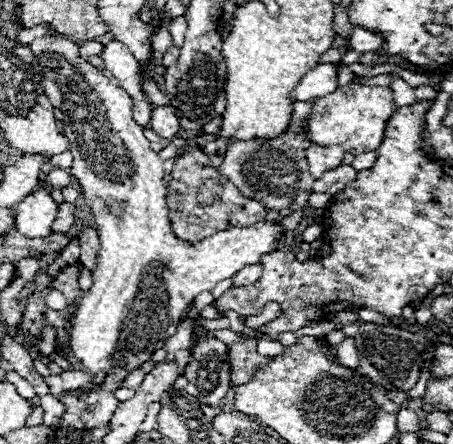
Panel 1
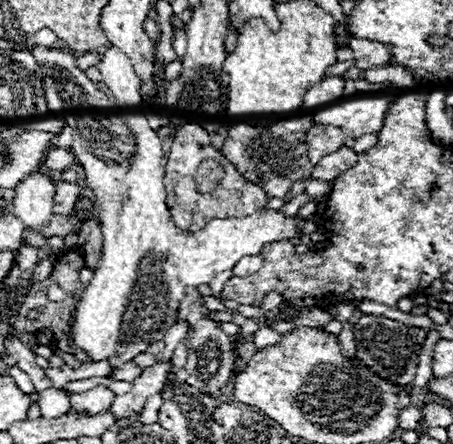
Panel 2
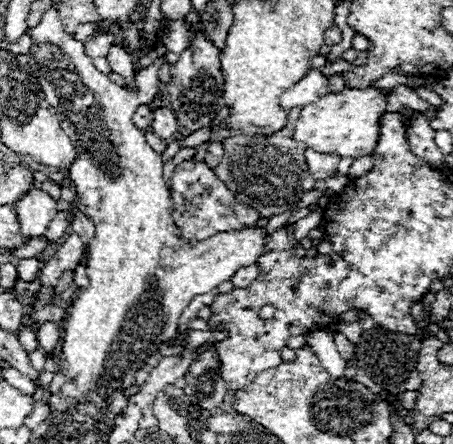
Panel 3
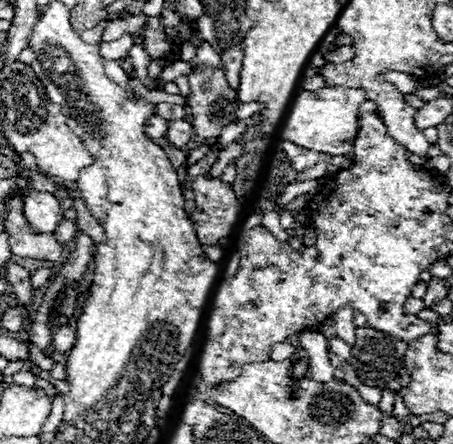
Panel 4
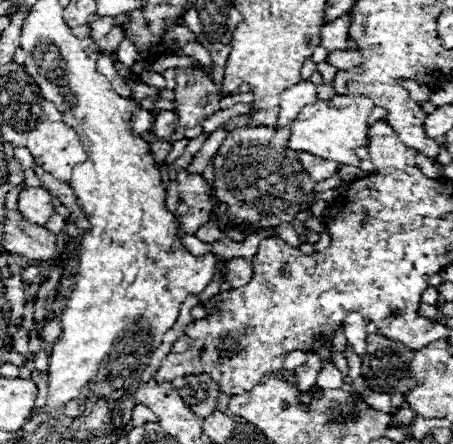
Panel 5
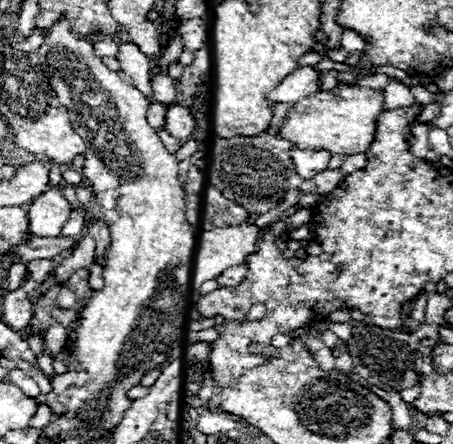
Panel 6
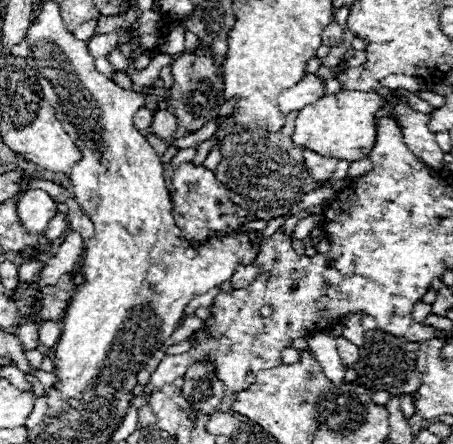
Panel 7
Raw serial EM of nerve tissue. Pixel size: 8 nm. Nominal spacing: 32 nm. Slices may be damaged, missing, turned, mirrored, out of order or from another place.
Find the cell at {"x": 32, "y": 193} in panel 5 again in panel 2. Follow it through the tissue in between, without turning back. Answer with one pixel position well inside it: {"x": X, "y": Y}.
{"x": 35, "y": 202}

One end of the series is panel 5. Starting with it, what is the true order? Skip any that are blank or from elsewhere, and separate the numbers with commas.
5, 4, 7, 3, 6, 1, 2

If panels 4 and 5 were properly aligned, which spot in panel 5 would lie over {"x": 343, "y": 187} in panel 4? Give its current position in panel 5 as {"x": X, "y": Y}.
{"x": 359, "y": 195}

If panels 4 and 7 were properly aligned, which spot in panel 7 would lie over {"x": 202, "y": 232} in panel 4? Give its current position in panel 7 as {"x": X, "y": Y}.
{"x": 184, "y": 223}

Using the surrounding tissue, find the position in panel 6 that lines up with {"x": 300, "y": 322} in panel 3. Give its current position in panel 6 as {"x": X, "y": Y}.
{"x": 289, "y": 322}

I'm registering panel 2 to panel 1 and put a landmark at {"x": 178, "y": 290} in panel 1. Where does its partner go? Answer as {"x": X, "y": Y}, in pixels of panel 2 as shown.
{"x": 178, "y": 283}

